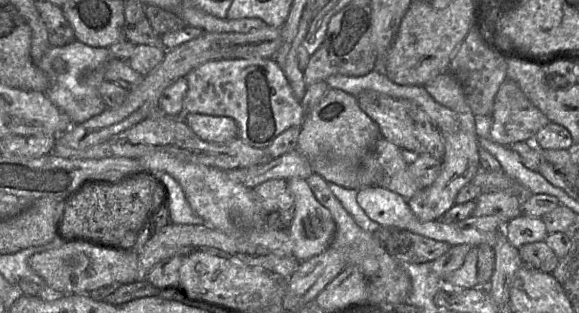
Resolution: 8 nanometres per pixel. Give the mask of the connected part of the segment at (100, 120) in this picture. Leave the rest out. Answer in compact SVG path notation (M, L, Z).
M264 25L248 33L207 33L190 40L180 46L165 51L161 63L149 74L144 76L141 84L130 91L126 100L116 109L107 109L88 121L72 126L69 130L59 134L56 144L72 149L85 149L102 143L112 136L120 134L147 118L159 107L159 98L163 91L179 78L186 75L199 65L214 60L233 60L249 58L274 59L281 46L280 28Z

